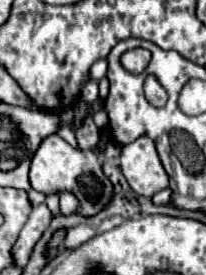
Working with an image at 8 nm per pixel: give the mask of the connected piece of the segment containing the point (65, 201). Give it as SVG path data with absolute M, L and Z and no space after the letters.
M69 192L61 194L61 212L71 214L71 212L75 212L75 208L77 208L77 196L69 194Z

